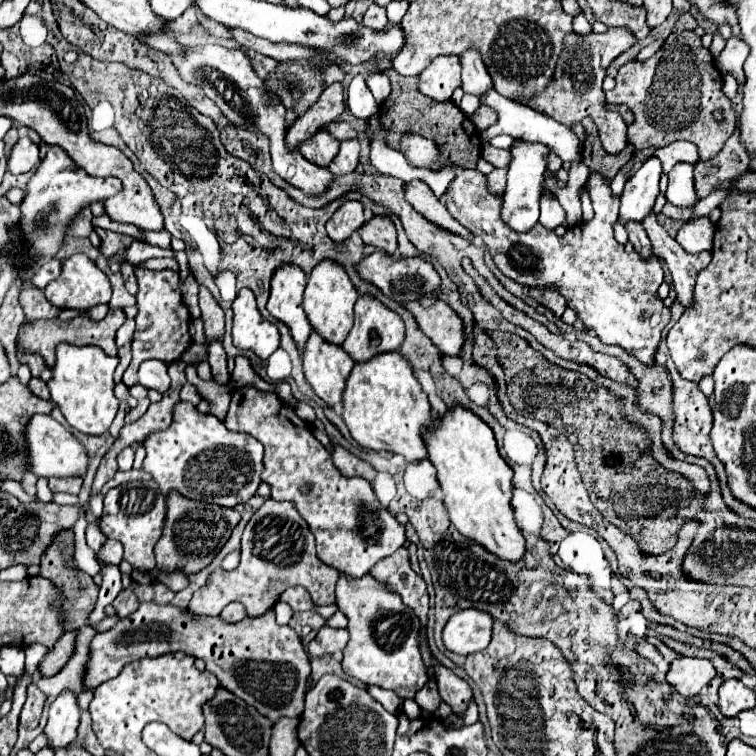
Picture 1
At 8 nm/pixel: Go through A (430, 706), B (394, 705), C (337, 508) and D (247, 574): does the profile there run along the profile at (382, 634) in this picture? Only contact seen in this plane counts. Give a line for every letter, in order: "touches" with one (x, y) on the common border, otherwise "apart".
A: touches (420, 689)
B: touches (386, 689)
C: touches (355, 578)
D: touches (334, 590)

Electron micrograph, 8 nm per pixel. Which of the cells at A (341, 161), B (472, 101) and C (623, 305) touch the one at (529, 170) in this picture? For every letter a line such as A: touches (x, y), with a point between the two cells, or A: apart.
A: apart
B: apart
C: touches (506, 223)

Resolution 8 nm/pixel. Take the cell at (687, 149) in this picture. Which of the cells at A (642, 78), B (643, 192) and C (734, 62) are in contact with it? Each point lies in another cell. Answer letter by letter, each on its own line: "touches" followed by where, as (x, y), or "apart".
A: touches (688, 142)
B: touches (658, 162)
C: apart

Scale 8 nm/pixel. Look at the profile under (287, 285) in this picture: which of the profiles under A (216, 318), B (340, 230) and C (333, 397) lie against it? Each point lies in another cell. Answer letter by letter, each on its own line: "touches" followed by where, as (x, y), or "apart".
A: apart
B: apart
C: touches (307, 342)

